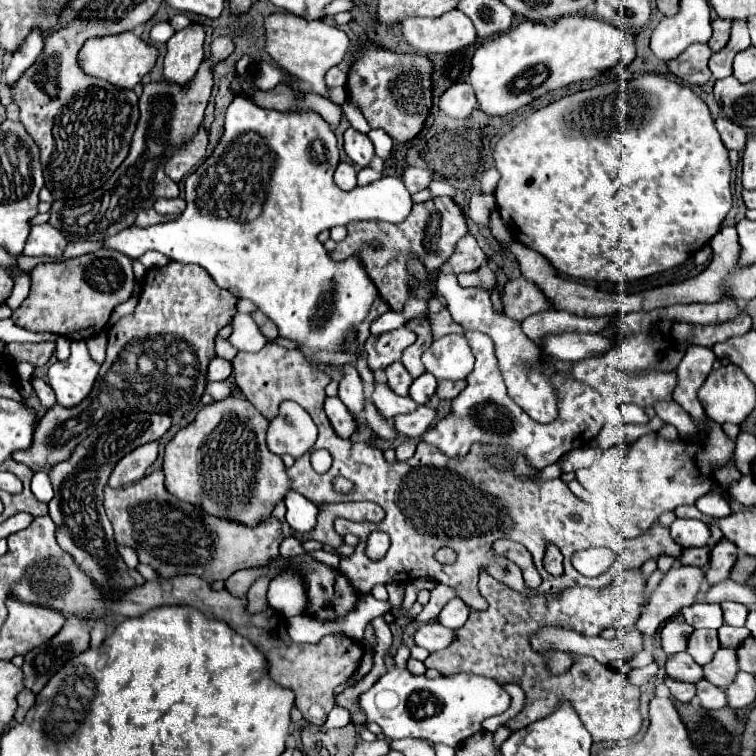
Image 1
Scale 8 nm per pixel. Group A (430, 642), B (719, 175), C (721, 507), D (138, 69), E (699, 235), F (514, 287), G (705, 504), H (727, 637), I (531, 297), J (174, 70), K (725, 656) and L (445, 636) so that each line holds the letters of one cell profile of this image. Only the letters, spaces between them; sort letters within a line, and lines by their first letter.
A L
B E
C G
D
F I
H
J
K

